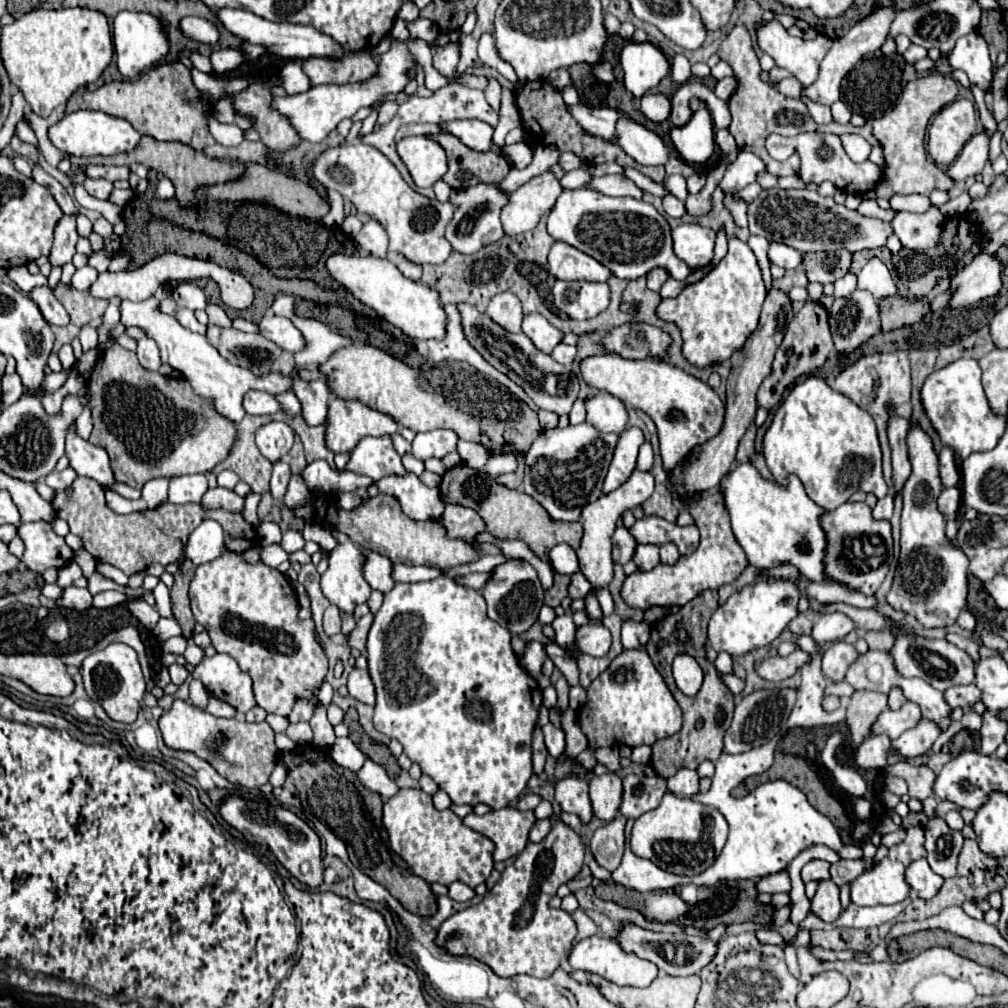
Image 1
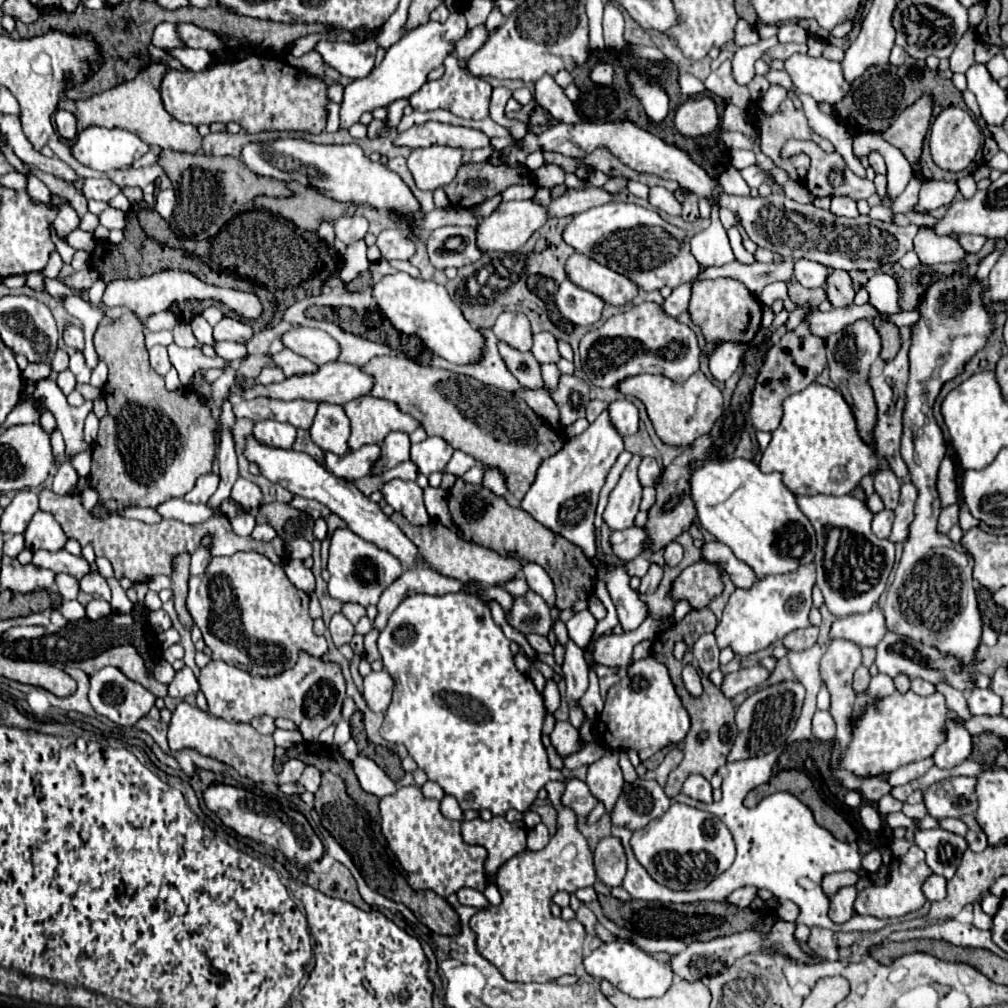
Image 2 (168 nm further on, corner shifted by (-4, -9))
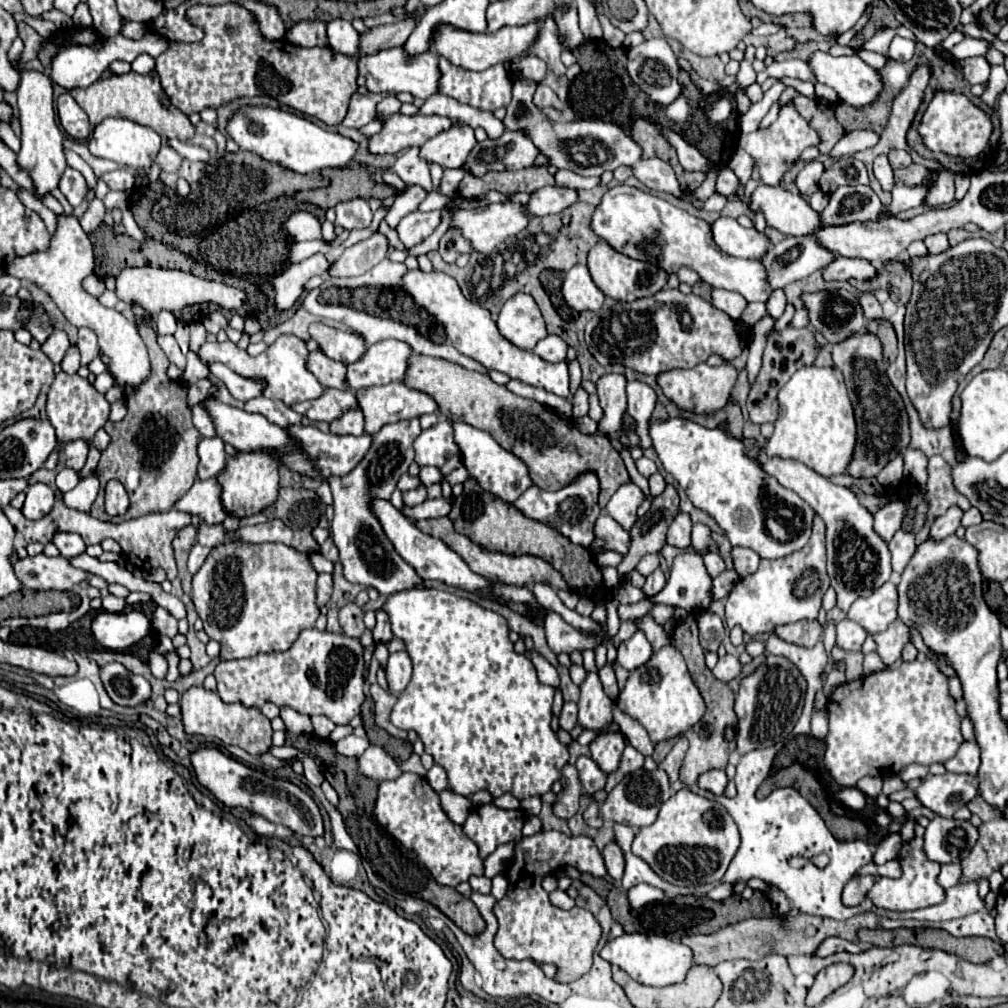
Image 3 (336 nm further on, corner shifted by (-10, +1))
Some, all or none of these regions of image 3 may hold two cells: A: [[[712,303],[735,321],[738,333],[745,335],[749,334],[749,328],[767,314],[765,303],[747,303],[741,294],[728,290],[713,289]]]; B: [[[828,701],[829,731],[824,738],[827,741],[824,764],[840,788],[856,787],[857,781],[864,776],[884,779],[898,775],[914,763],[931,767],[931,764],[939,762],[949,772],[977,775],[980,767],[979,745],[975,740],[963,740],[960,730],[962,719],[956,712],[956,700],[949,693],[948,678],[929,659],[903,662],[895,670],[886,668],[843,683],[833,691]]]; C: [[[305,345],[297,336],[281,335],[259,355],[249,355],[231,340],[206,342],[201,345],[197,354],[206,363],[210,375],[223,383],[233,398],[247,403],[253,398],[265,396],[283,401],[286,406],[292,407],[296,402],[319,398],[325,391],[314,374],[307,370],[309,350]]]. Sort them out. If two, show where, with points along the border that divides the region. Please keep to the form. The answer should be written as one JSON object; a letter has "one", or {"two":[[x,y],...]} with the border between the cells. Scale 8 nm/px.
{"A":{"two":[[747,303],[741,311],[740,318],[749,327]]},"B":{"two":[[964,741],[954,753],[944,764]]},"C":{"two":[[206,363],[211,360],[220,361],[245,377],[262,377],[266,381],[262,395]]}}

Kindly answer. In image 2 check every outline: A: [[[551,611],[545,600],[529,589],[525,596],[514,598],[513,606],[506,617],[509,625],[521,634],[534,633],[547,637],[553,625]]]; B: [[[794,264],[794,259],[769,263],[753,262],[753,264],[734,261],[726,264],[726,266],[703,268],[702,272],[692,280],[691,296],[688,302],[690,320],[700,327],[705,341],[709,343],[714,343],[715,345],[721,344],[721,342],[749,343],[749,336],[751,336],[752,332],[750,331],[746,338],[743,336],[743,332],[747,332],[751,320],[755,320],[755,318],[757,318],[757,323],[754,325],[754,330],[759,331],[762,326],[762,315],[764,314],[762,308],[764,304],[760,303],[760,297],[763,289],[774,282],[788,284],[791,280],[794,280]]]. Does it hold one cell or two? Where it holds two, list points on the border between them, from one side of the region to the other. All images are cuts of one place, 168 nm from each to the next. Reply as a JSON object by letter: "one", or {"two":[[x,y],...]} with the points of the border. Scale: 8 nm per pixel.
{"A":"one","B":{"two":[[693,280],[722,276],[733,277],[738,279],[759,299]]}}

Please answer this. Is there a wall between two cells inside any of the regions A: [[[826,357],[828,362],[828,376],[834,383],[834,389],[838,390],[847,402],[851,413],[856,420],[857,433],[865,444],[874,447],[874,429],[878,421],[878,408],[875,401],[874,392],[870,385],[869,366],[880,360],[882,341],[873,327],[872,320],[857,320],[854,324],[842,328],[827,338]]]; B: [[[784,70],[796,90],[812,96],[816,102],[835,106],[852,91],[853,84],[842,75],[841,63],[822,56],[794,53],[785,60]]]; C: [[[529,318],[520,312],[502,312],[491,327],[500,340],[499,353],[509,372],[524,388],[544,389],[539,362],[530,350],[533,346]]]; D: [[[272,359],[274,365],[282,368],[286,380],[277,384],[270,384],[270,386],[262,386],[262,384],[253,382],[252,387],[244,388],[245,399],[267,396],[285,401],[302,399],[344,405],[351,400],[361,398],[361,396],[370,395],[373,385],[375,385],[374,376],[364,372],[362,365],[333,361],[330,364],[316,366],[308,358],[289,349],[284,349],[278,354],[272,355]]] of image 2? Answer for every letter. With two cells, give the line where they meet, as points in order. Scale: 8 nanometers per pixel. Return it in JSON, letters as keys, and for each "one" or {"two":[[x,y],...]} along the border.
{"A":"one","B":"one","C":{"two":[[500,341],[520,351],[529,351]]},"D":{"two":[[318,366],[311,373],[286,377]]}}

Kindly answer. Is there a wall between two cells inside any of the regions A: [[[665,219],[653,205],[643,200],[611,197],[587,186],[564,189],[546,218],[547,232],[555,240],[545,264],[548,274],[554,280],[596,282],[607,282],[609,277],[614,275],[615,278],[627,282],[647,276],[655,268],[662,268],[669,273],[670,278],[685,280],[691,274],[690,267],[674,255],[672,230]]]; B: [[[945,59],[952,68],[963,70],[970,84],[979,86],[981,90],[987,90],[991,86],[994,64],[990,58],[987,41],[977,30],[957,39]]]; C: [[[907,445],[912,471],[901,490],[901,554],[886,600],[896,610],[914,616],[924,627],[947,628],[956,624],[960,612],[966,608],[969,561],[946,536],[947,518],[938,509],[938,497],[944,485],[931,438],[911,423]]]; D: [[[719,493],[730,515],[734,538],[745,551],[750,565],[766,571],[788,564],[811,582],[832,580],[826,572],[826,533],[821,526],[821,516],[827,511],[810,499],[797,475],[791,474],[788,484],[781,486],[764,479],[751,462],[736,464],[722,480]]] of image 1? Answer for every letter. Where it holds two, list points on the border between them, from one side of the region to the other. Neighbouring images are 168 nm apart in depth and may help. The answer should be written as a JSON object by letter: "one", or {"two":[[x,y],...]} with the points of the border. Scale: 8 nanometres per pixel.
{"A":{"two":[[555,240],[562,240],[582,250],[598,260],[612,274]]},"B":"one","C":"one","D":"one"}

